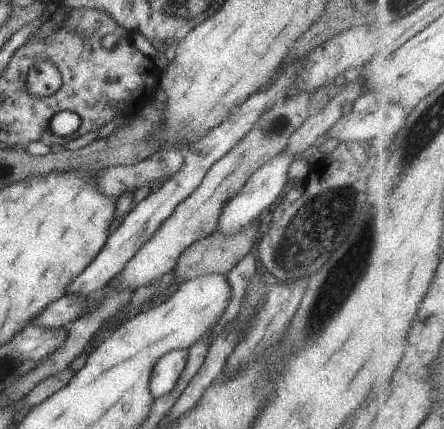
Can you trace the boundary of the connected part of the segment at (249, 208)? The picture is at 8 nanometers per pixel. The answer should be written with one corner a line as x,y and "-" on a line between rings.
282,150
258,167
241,186
241,189
223,206
218,217
215,231
224,237
231,237
239,233
246,225
257,218
262,210
269,211
274,203
280,199
287,184
286,169
292,162
292,155

